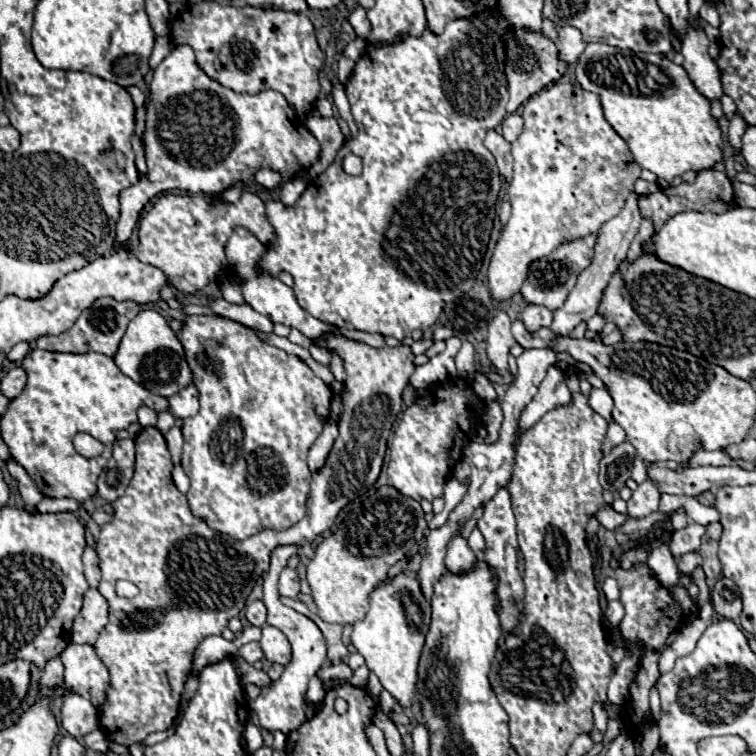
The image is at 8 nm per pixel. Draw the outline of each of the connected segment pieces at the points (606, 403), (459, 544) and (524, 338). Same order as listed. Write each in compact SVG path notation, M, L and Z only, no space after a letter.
M592 388L590 392L590 406L600 412L606 420L612 418L612 396L604 388Z
M458 526L456 536L448 542L448 548L446 548L444 564L450 574L466 574L478 562L478 556L472 552L472 548L468 546L468 538L464 538L462 532L464 532L464 526Z
M516 320L512 324L512 334L514 334L516 342L524 348L544 348L544 344L552 344L552 332L548 328L528 332L520 320Z

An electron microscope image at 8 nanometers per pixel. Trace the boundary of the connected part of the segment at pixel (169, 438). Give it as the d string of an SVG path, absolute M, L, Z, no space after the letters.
M172 426L166 434L164 434L166 442L168 442L168 450L172 454L172 462L174 464L180 464L180 458L182 458L182 432L178 426Z

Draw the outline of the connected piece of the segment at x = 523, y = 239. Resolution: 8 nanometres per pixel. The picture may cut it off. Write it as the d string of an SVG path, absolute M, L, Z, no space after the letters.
M554 82L542 88L524 102L522 118L524 130L518 140L512 142L514 176L508 186L512 214L498 238L488 266L488 290L492 300L498 302L506 302L520 292L532 262L548 256L564 242L596 234L604 222L614 218L624 208L624 202L642 172L642 168L634 162L628 144L604 118L600 96L582 90L578 84Z

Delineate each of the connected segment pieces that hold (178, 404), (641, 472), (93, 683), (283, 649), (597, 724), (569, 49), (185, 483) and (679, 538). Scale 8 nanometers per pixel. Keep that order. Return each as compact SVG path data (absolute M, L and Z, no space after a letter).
M190 384L188 388L182 388L176 396L168 398L168 412L174 418L182 418L182 420L198 412L198 392L194 384Z
M638 458L634 462L634 466L632 466L632 480L636 484L642 484L646 478L648 478L648 474L646 474L646 462L642 458Z
M70 642L60 654L64 664L64 684L70 692L88 696L94 708L100 710L108 690L108 670L98 658L94 646Z
M264 624L260 646L262 646L264 656L270 662L278 662L282 666L288 664L288 660L290 660L290 642L286 640L286 636L278 628L274 628L270 624Z
M596 702L592 707L592 711L594 714L594 727L604 733L607 727L608 715L603 703Z
M564 26L560 28L558 32L558 38L556 38L556 46L558 46L558 58L562 62L566 62L568 66L570 64L576 64L578 62L578 56L584 52L586 44L582 42L582 36L580 36L580 30L572 28L572 26Z
M174 466L172 476L174 476L174 482L176 482L178 490L180 490L182 494L186 494L186 492L188 492L188 488L190 488L190 480L188 480L188 476L184 474L184 470L182 470L180 466Z
M690 524L684 530L676 530L670 542L670 552L674 558L684 556L686 552L696 552L700 548L700 538L704 534L704 526L700 524Z

